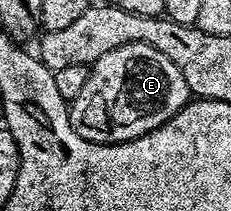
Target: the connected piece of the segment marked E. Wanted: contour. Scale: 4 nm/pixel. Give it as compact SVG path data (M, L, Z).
M127 43L111 53L103 53L89 67L87 85L69 103L69 120L92 143L122 143L143 137L163 125L191 101L191 92L183 73L167 61L159 49L146 43Z

